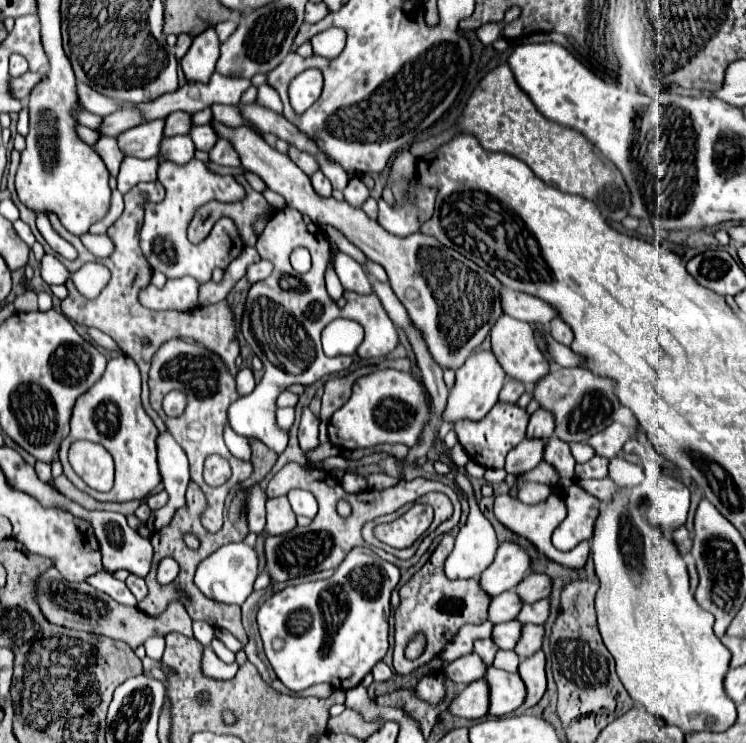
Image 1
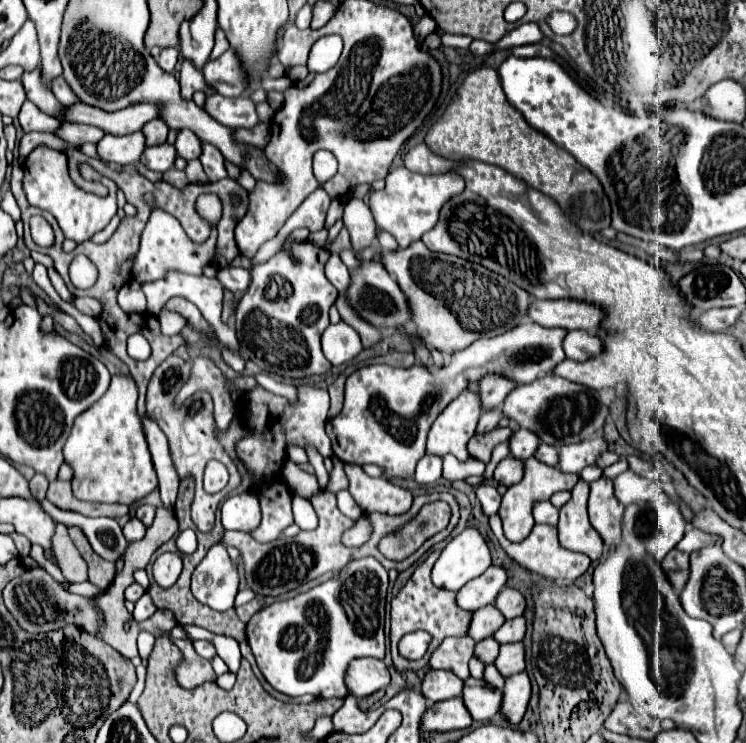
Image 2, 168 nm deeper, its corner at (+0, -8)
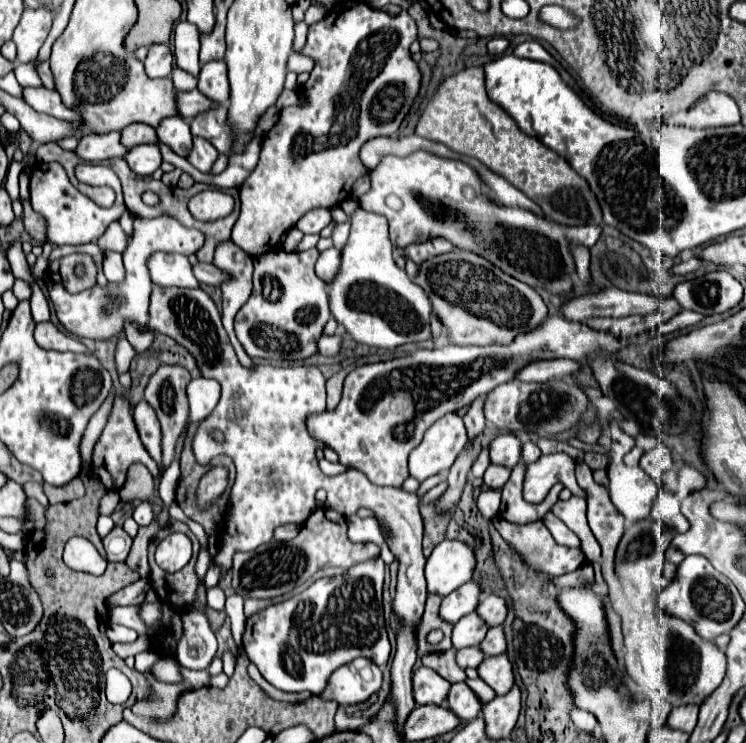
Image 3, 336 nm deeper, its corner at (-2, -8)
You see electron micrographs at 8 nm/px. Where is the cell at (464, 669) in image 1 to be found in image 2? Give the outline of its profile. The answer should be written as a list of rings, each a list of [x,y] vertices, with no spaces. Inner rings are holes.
[[[429,670],[423,678],[423,696],[431,704],[461,696],[461,692],[463,692],[463,680],[453,676],[453,672]]]

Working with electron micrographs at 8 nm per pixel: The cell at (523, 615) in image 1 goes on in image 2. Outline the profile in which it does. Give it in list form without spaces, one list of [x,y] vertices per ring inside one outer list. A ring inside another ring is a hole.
[[[521,616],[521,618],[507,620],[507,622],[493,634],[493,638],[499,640],[501,644],[507,644],[507,642],[519,642],[519,640],[523,640],[525,630],[527,630],[527,620]]]

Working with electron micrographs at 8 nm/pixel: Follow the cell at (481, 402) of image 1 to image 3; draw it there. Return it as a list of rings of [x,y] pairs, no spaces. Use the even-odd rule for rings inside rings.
[[[447,414],[437,420],[423,436],[421,444],[409,454],[409,476],[423,482],[453,466],[457,454],[465,448],[467,434],[461,416]]]

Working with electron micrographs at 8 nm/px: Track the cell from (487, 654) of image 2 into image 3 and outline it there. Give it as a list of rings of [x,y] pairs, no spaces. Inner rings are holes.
[[[473,646],[473,648],[463,648],[457,652],[457,666],[461,666],[463,670],[465,668],[477,668],[481,662],[483,662],[483,652]]]

